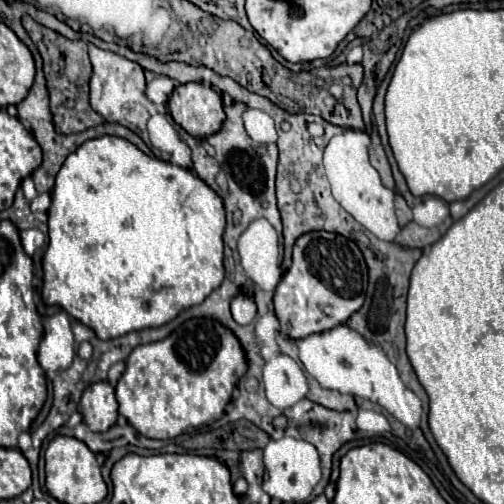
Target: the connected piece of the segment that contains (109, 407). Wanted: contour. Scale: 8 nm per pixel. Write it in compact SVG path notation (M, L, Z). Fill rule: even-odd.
M96 381L86 387L78 411L92 431L108 431L118 417L118 401L108 381Z

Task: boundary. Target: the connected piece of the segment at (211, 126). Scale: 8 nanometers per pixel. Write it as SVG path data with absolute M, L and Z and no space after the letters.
M202 83L178 85L168 99L168 109L172 119L196 139L218 133L226 119L220 93Z

